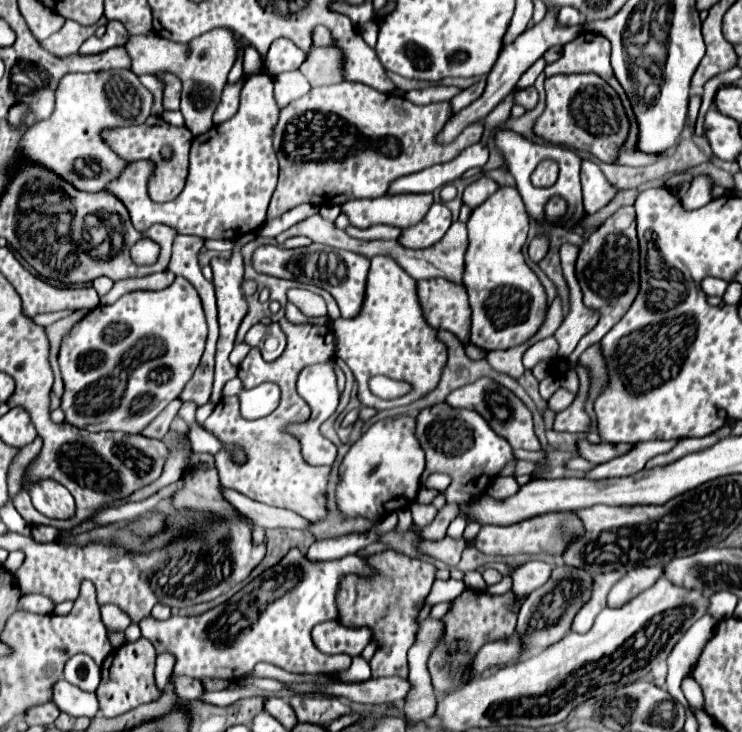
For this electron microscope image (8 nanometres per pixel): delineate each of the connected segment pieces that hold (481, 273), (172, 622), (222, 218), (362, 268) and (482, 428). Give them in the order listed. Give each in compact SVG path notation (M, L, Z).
M500 186L468 218L470 244L466 250L464 288L472 308L470 342L486 352L508 350L528 342L546 320L544 286L522 256L526 234L528 214L516 186Z
M292 548L280 564L256 576L240 592L236 592L232 600L218 604L200 616L170 616L162 622L148 616L138 626L142 636L154 644L156 654L168 652L176 658L172 678L224 678L232 682L248 676L258 662L268 662L286 672L298 674L342 672L350 668L352 658L342 654L322 654L314 646L310 632L318 622L340 616L336 608L336 594L342 578L348 574L372 578L376 576L376 568L358 554L314 562L298 548Z
M256 74L250 76L240 92L240 103L238 112L224 124L212 126L206 134L200 134L194 138L192 142L192 150L190 150L190 168L188 168L188 178L186 178L186 186L184 190L170 202L166 204L156 204L148 198L146 192L146 182L154 172L154 164L146 162L146 160L138 160L128 164L128 168L122 172L122 176L118 180L114 180L108 190L118 196L132 218L132 224L144 232L148 230L152 224L160 222L160 224L168 224L172 228L176 228L180 234L194 234L200 236L204 240L214 238L228 238L228 240L238 240L242 234L252 232L256 228L262 226L264 218L266 218L266 208L268 202L272 198L272 192L276 188L276 180L278 180L278 160L272 148L272 128L278 120L278 106L274 102L274 94L272 94L272 80L266 74Z
M266 244L266 246L260 246L254 250L252 268L256 272L264 272L264 274L270 274L276 278L314 284L314 286L328 290L336 298L340 312L342 312L342 318L358 316L360 308L364 304L368 258L362 258L360 254L352 254L348 250L336 250L336 248L328 248L322 244L310 244L306 248L288 250L284 246Z
M436 404L432 408L426 408L418 414L416 418L416 438L420 442L420 446L426 452L426 470L424 476L420 478L420 488L424 490L424 482L430 474L440 472L440 474L448 474L452 478L452 484L442 490L440 494L446 498L448 504L466 504L470 500L476 500L478 496L482 496L486 492L486 488L490 486L490 482L502 472L502 468L514 460L514 450L508 444L508 440L504 440L502 436L496 436L496 432L488 426L488 422L474 410L458 410L444 404Z

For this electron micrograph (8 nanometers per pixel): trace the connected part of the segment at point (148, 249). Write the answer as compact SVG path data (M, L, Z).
M140 238L132 246L132 260L136 264L154 264L158 260L158 254L160 254L160 246L150 238Z

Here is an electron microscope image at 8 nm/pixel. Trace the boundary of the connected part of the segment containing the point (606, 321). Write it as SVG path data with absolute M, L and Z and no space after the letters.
M620 208L598 230L590 234L586 244L580 246L580 254L576 260L576 276L582 286L584 306L596 308L596 312L600 312L600 324L596 324L596 328L592 328L592 332L588 332L578 342L576 350L570 354L572 364L578 362L578 356L588 346L600 342L604 334L622 320L622 316L632 306L632 300L636 300L636 292L640 290L640 252L636 238L634 208Z

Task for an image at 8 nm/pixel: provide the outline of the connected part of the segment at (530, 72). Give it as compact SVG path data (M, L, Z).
M544 58L536 60L536 62L534 62L534 64L521 76L520 80L516 84L516 88L522 89L533 86L536 78L538 78L538 74L544 70L544 66L546 66Z

